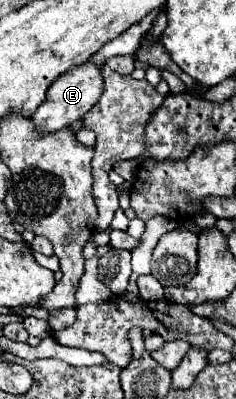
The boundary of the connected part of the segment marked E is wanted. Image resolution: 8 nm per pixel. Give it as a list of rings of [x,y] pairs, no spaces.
[[[83,63],[77,67],[71,67],[67,73],[63,73],[47,91],[47,99],[41,103],[41,107],[35,111],[33,121],[39,131],[49,133],[63,127],[69,127],[79,117],[87,115],[89,109],[99,101],[103,93],[103,75],[95,63]]]

